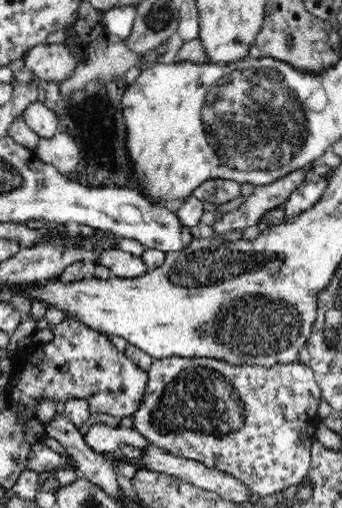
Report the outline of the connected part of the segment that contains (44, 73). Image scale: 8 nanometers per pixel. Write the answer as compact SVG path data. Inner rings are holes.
M64 43L37 44L25 52L24 68L31 70L44 84L63 82L75 72L77 64L83 60L75 59L71 49Z

